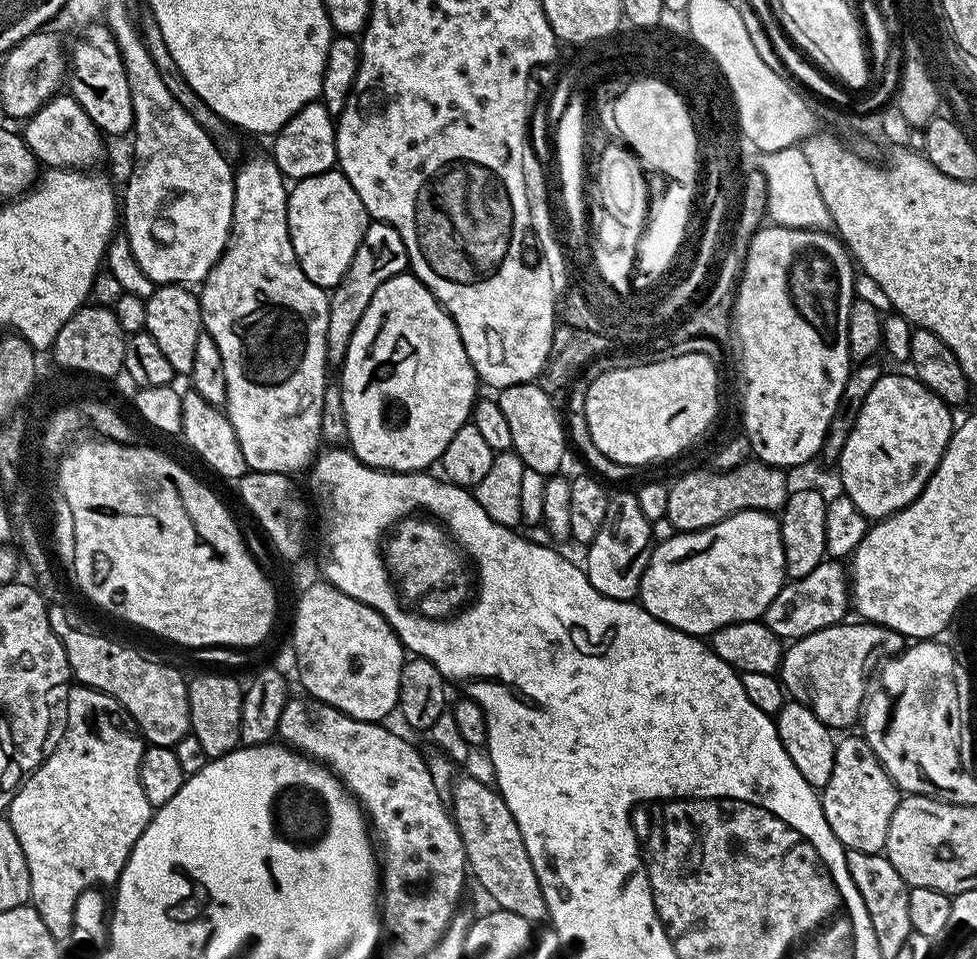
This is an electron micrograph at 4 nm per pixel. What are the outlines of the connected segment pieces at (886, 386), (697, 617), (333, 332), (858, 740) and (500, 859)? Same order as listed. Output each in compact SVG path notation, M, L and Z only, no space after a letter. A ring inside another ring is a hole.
M884 374L878 382L874 382L874 390L870 390L866 402L862 402L854 430L850 430L850 438L846 438L846 446L838 461L840 480L844 483L843 495L848 496L850 502L854 502L854 506L858 506L858 510L862 510L862 514L872 522L895 516L910 506L918 494L922 494L954 431L953 409L917 380L915 375L907 375Z
M744 510L709 528L659 541L648 556L638 603L671 628L708 638L719 628L760 620L785 583L779 519L770 512Z
M372 220L360 238L358 250L354 250L354 258L350 258L350 266L346 274L331 289L328 298L328 321L326 322L326 350L329 365L339 366L346 358L346 350L350 350L350 338L354 338L354 330L362 314L366 314L366 306L370 306L370 298L378 291L378 286L395 276L403 276L409 271L406 246L394 226L381 220Z
M863 735L848 736L836 745L834 770L830 782L819 793L820 805L830 822L830 830L838 842L847 850L883 853L886 846L886 833L890 830L890 818L902 798L902 793L884 769L884 764L874 754Z
M472 776L455 781L450 793L450 811L456 829L462 838L467 871L484 887L496 908L505 908L510 914L518 914L529 922L548 920L546 898L534 874L534 862L526 854L526 842L522 842L522 830L510 814L510 806L500 797L491 783L483 784Z

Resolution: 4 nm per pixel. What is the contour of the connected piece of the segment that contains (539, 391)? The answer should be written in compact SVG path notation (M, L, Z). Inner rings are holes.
M539 383L512 384L499 389L498 403L506 422L510 425L511 451L519 456L525 468L542 474L545 478L557 475L564 464L564 444L566 448L566 424L556 413L556 404L551 395Z

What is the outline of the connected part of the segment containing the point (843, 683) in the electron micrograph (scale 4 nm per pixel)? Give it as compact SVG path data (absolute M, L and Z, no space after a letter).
M867 622L848 623L831 624L806 634L801 640L791 641L783 649L778 669L785 693L795 703L807 704L829 730L848 728L855 720L857 723L861 719L870 692L868 671L900 655L906 647L905 637L886 626Z

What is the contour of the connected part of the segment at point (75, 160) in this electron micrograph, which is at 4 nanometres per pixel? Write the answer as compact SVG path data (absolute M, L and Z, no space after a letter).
M70 94L58 95L43 104L33 116L23 121L22 128L26 146L45 169L92 170L104 156L105 137L90 114L86 114Z

